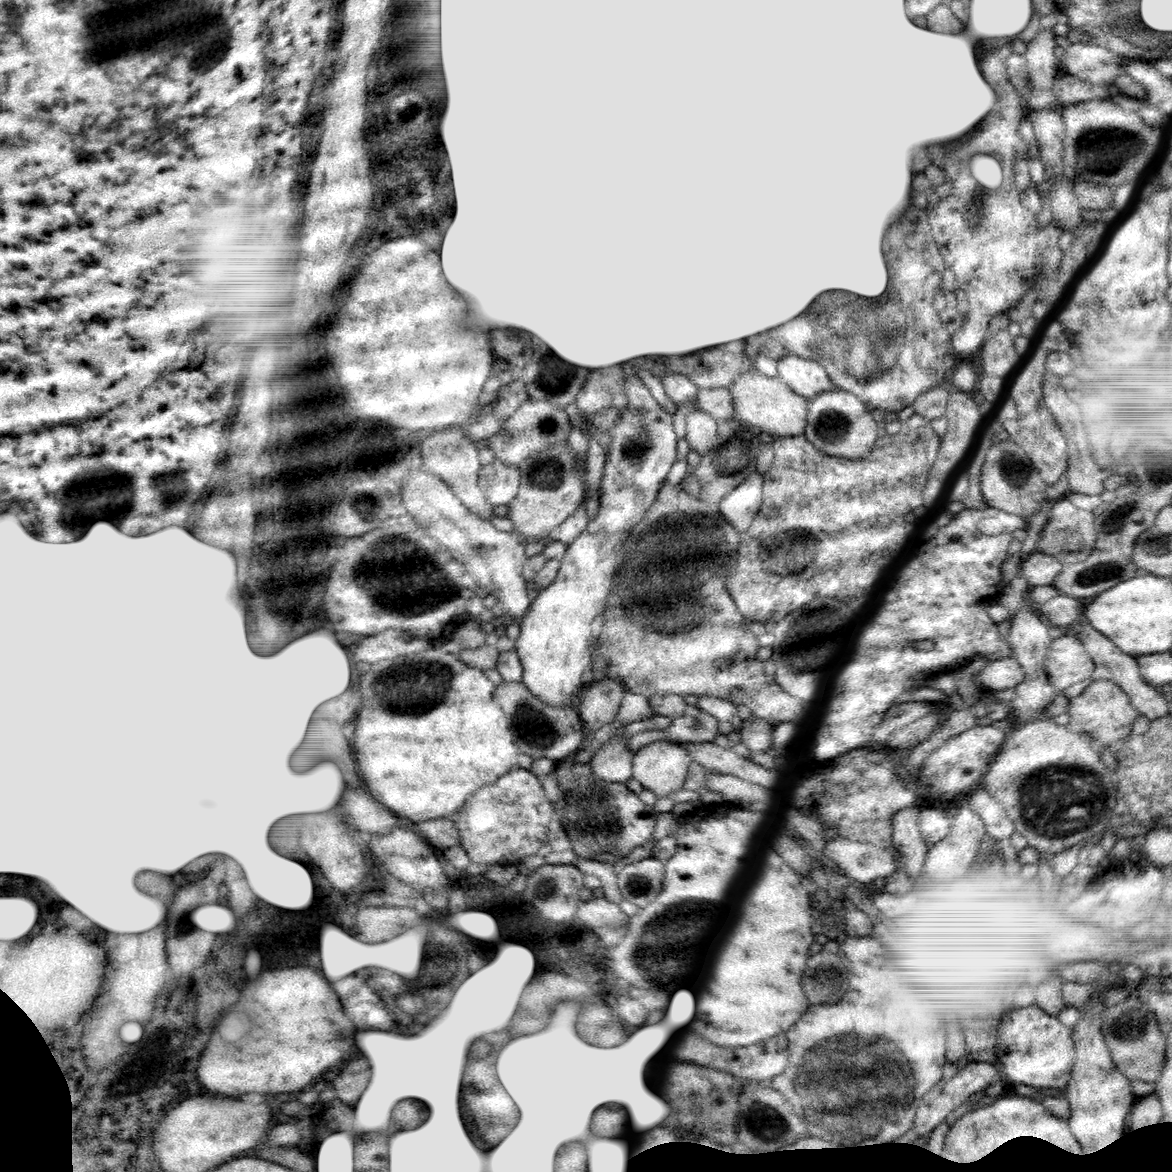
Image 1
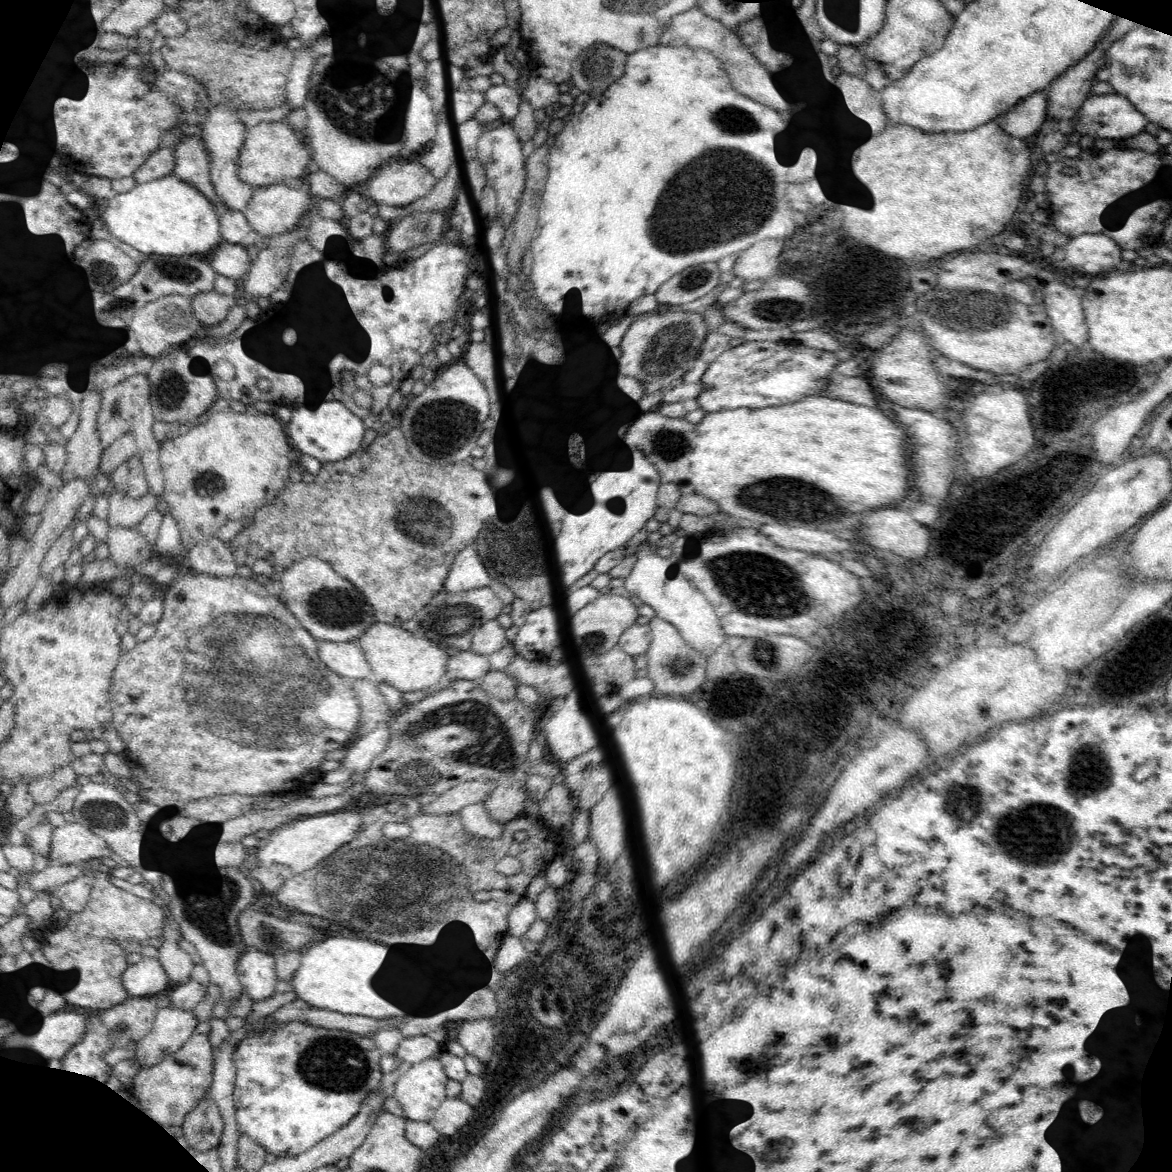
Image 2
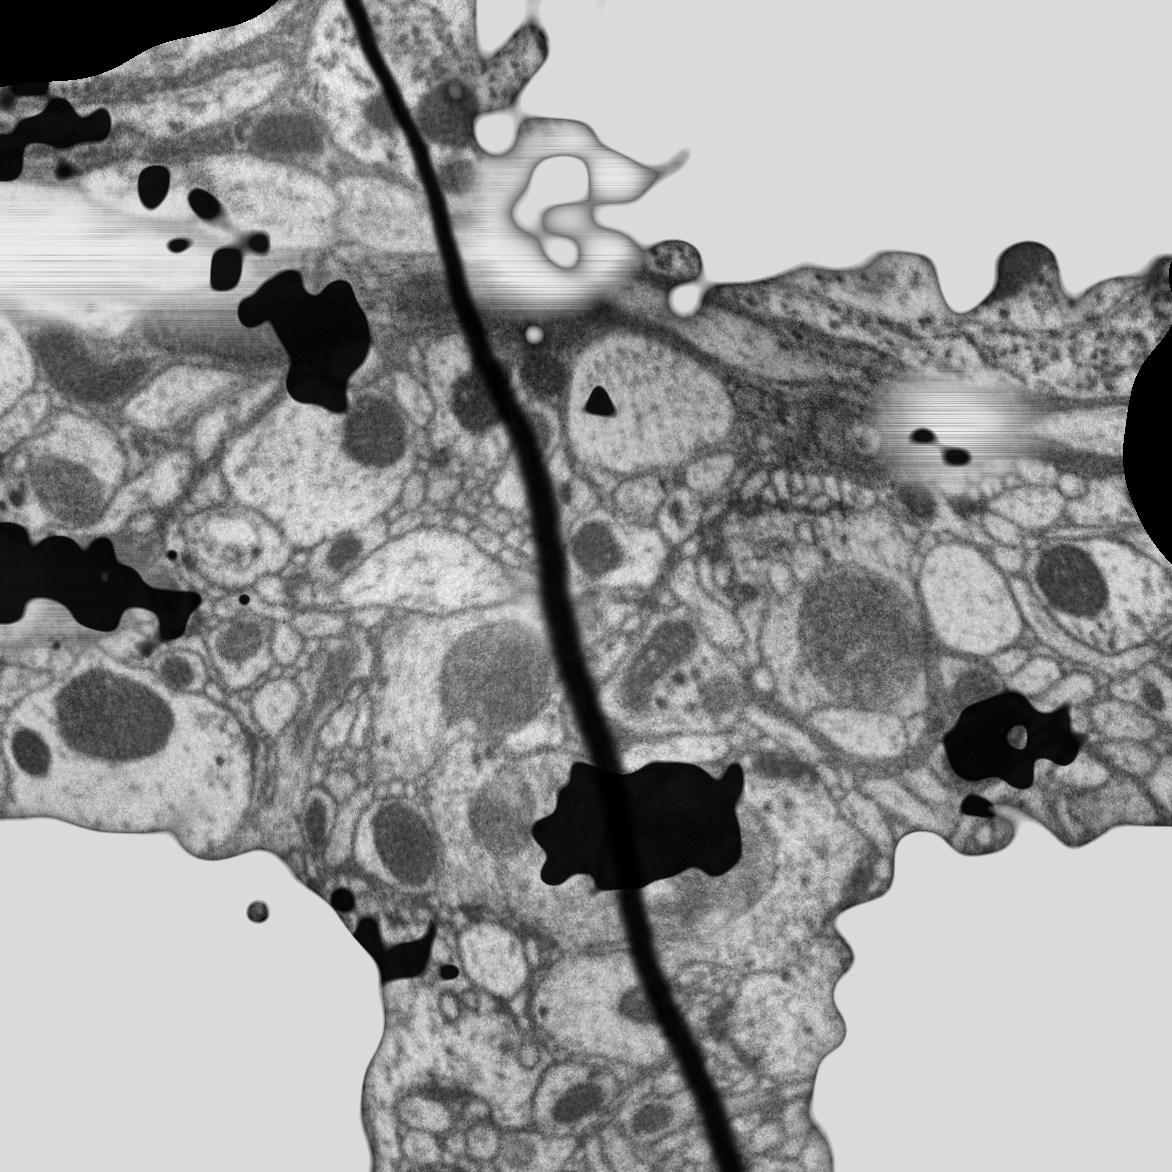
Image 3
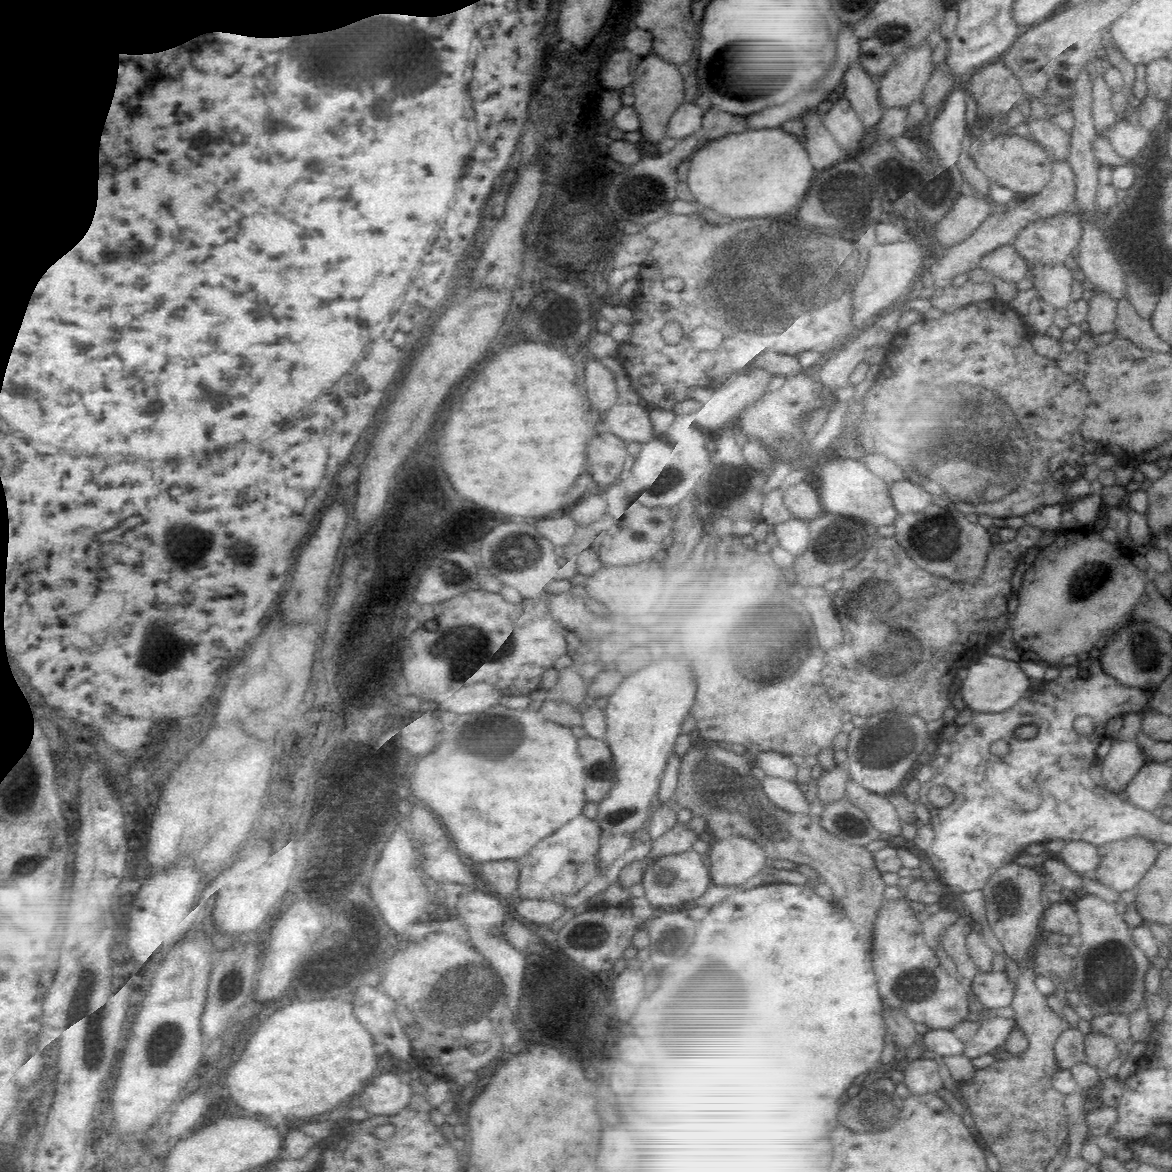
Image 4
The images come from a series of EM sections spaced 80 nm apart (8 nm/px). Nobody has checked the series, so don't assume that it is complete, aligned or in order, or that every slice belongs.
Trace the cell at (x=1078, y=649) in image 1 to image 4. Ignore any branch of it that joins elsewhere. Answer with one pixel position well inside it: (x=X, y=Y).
(x=1121, y=865)

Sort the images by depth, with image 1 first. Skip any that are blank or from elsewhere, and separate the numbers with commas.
1, 2, 3, 4

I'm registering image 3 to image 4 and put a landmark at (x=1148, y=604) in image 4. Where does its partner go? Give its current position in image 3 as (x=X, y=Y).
(x=626, y=1080)

